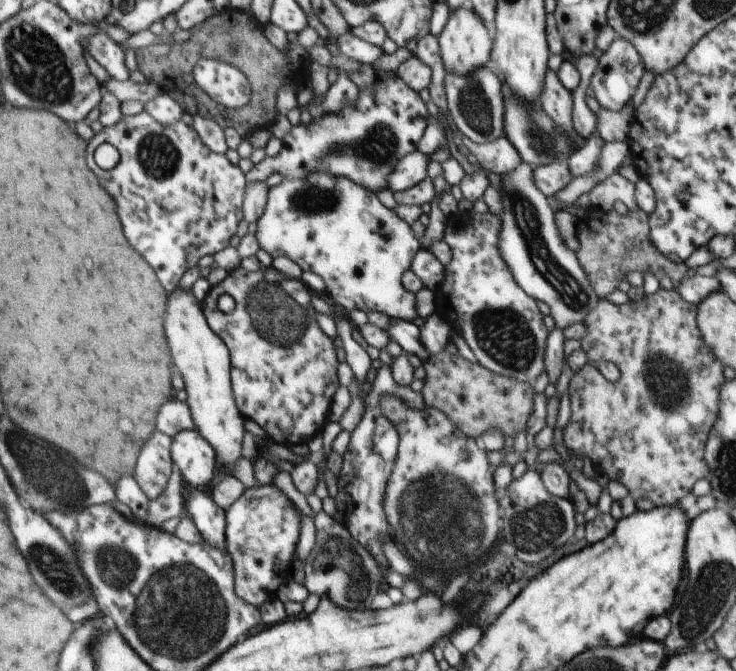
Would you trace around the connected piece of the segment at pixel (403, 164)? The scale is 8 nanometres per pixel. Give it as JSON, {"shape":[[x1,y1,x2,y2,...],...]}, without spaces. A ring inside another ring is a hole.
{"shape":[[418,150,403,156,389,176,387,188,392,192,405,191,424,180,429,156]]}

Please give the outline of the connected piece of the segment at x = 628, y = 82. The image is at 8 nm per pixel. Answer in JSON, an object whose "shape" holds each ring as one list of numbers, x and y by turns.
{"shape":[[616,37,599,61,599,66,590,79,590,87,594,89,595,97,602,108,609,111,622,110,631,102,640,78,644,74,643,60,631,42]]}

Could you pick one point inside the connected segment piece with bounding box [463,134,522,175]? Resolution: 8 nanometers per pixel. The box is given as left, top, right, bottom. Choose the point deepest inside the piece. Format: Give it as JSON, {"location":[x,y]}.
{"location":[500,156]}

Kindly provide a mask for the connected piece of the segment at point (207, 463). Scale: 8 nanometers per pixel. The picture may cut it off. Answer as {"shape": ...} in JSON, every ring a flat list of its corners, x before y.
{"shape":[[197,430,182,431,172,438,171,457,184,482,194,488,206,486,218,468,214,447]]}

